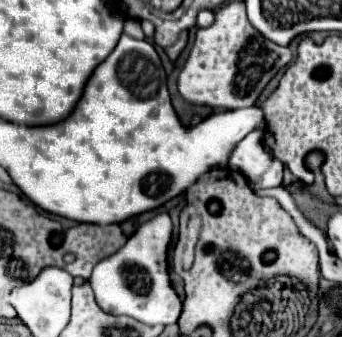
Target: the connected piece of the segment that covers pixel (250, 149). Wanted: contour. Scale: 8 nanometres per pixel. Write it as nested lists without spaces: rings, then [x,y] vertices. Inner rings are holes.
[[[252,131],[234,147],[228,167],[240,171],[252,189],[282,185],[284,165],[264,145],[262,131]]]

